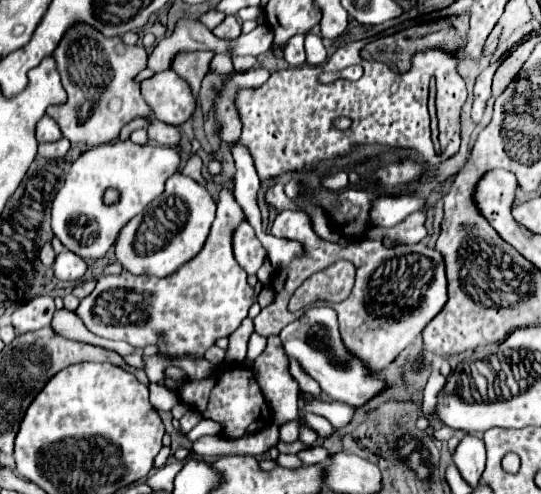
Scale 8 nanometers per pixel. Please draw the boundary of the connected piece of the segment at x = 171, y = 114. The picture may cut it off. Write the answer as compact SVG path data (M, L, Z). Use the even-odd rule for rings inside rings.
M174 71L156 73L152 79L142 81L142 97L158 121L174 127L188 121L196 109L188 83Z

